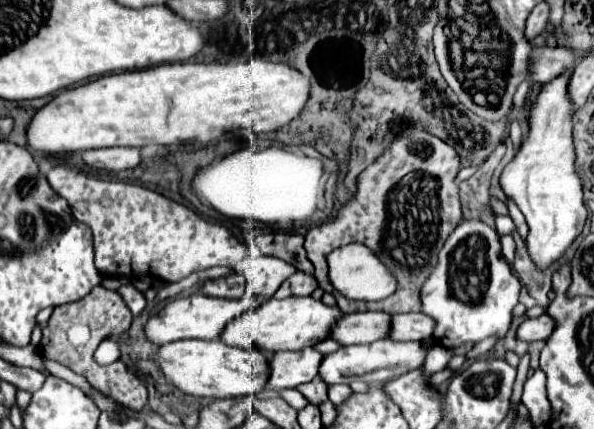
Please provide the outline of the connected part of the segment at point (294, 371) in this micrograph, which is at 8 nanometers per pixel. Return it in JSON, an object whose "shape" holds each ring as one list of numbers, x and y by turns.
{"shape":[[299,349,295,353,273,353,269,359,269,389,287,389,301,383,309,383,321,365,323,355,315,349]]}

